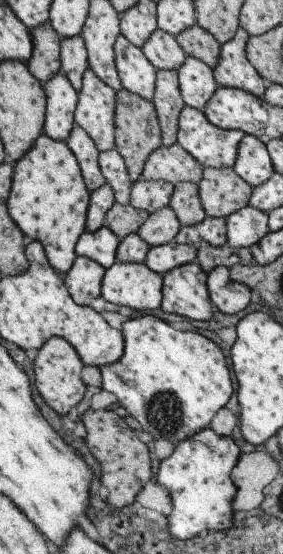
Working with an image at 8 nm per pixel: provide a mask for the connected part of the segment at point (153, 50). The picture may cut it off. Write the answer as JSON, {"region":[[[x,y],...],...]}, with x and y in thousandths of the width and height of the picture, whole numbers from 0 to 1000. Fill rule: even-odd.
{"region":[[[565,49],[523,67],[502,90],[555,125],[625,126],[661,103],[618,65]]]}

